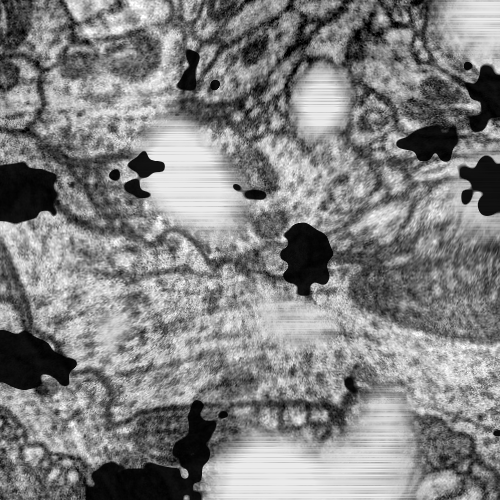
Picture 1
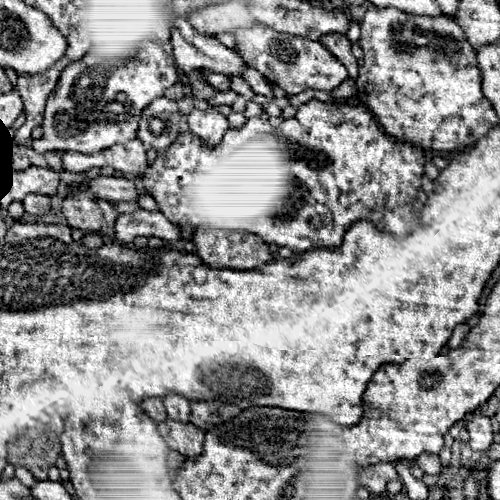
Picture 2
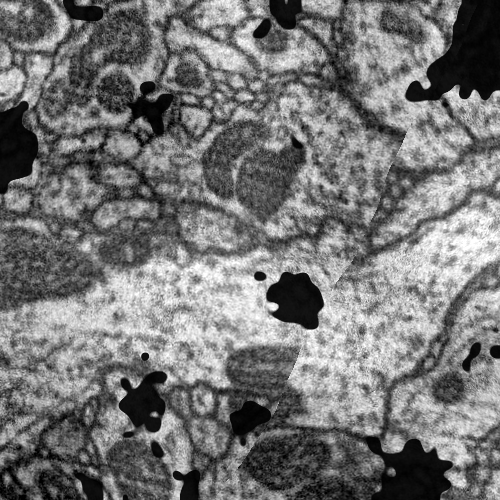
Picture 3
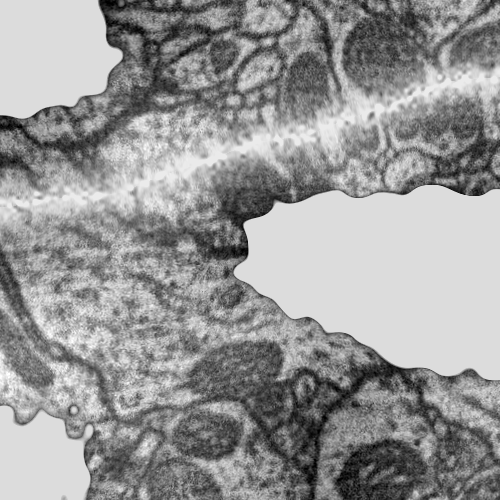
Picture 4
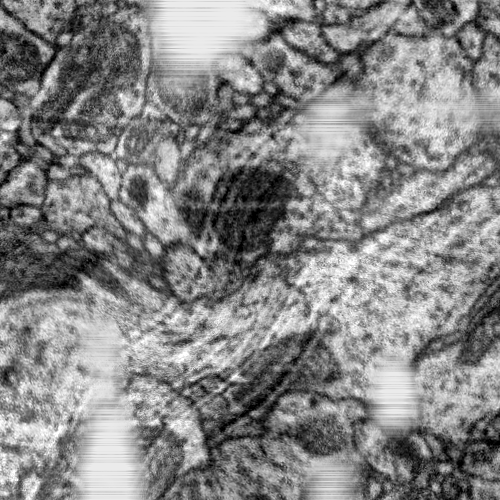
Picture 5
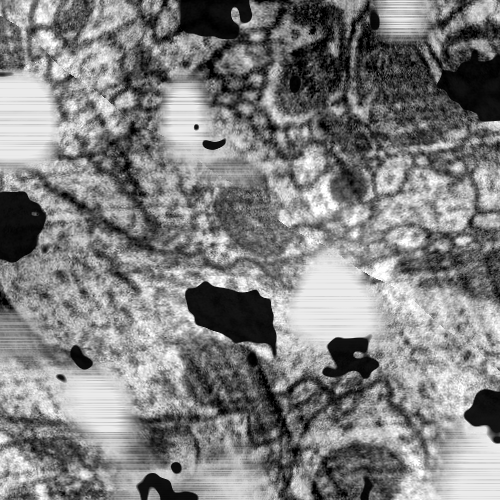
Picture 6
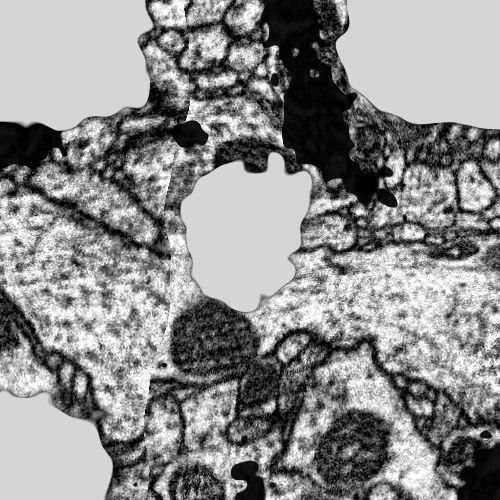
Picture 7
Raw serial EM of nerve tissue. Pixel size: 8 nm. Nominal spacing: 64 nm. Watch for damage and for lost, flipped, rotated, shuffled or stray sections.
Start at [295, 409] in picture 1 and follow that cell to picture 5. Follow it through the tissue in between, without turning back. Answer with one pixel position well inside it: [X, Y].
[213, 385]

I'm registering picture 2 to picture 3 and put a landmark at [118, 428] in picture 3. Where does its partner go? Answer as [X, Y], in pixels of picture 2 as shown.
[90, 435]

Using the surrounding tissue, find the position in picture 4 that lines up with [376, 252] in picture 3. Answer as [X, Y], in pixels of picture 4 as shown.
[121, 222]

